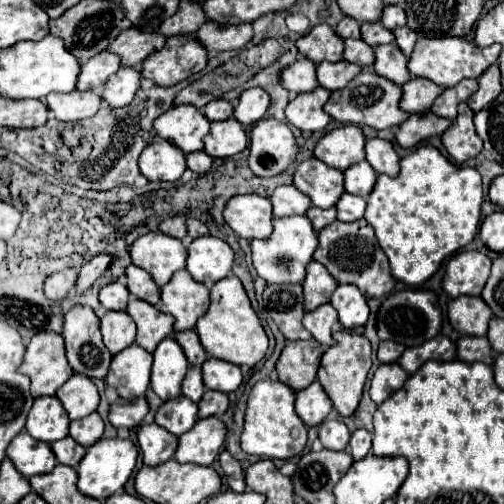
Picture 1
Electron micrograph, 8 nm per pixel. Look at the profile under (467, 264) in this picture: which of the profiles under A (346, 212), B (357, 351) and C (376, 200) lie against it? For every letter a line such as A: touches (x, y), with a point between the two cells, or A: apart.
A: apart
B: apart
C: touches (453, 254)

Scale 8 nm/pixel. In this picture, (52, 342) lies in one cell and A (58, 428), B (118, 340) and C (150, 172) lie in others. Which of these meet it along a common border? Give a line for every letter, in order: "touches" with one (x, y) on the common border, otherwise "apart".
A: touches (44, 395)
B: apart
C: apart

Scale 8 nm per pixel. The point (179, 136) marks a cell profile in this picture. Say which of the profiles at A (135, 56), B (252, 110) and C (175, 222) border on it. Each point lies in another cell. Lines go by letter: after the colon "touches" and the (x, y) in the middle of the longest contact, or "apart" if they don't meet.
A: apart
B: apart
C: apart

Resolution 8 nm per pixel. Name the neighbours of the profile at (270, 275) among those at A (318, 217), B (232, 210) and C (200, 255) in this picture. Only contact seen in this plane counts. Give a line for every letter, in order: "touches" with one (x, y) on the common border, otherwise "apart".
A: touches (311, 224)
B: touches (270, 233)
C: apart

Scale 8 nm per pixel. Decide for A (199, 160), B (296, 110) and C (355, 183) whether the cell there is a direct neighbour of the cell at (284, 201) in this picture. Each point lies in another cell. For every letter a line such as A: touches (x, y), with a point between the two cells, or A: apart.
A: apart
B: apart
C: apart

